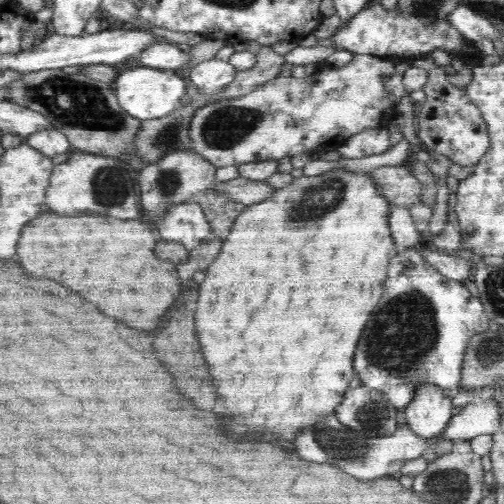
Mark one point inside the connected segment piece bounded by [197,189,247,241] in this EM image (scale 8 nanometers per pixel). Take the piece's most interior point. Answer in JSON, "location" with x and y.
{"location":[221,212]}

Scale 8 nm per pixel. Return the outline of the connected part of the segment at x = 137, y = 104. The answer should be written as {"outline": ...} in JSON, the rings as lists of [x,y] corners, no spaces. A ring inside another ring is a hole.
{"outline":[[[143,65],[120,72],[114,80],[115,95],[120,107],[141,121],[172,114],[186,94],[186,82],[177,70],[162,70]]]}

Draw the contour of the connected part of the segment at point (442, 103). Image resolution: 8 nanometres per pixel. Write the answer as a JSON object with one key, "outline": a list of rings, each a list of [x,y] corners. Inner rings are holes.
{"outline":[[[450,64],[428,70],[428,78],[423,86],[426,100],[416,112],[417,136],[421,144],[449,158],[453,164],[475,166],[490,148],[487,121],[480,109],[466,96],[465,90],[448,81],[448,72],[454,73],[456,70]]]}

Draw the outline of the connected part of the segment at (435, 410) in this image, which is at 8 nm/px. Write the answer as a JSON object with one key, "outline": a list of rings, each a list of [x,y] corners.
{"outline":[[[422,384],[416,390],[414,400],[402,410],[405,412],[408,427],[424,439],[439,437],[455,413],[444,390],[434,384]]]}

